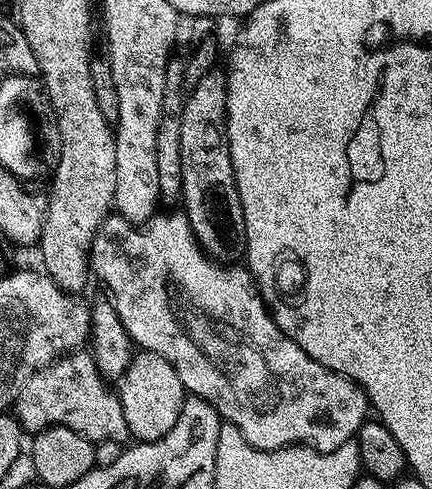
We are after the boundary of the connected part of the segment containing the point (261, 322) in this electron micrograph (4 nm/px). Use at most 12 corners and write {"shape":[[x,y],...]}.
{"shape":[[184,210],[109,214],[89,266],[140,350],[255,449],[371,408]]}

